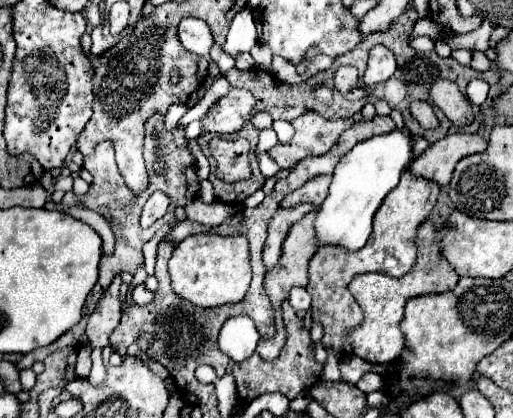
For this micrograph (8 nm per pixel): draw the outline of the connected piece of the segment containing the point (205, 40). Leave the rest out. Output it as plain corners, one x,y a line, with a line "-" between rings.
184,18
178,26
178,38
182,42
182,46
202,58
206,58
209,62
208,77
220,77
219,67
210,57
210,48
214,44
212,32
208,28
208,24
204,20
198,18

